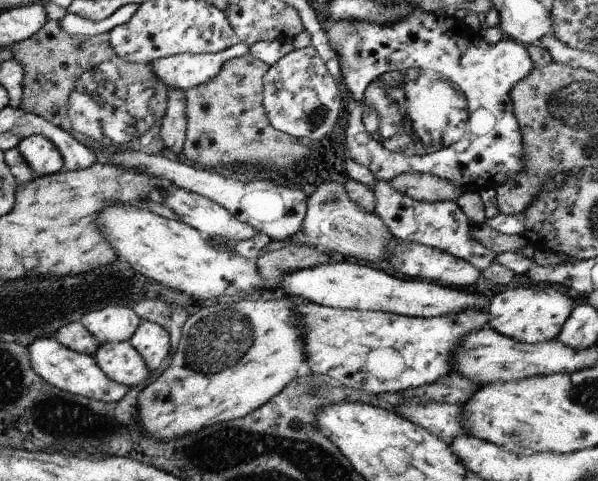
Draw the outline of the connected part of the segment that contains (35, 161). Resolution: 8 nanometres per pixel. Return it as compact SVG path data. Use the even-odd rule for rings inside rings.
M43 135L21 139L16 148L37 176L52 175L63 169L60 151L52 140Z

